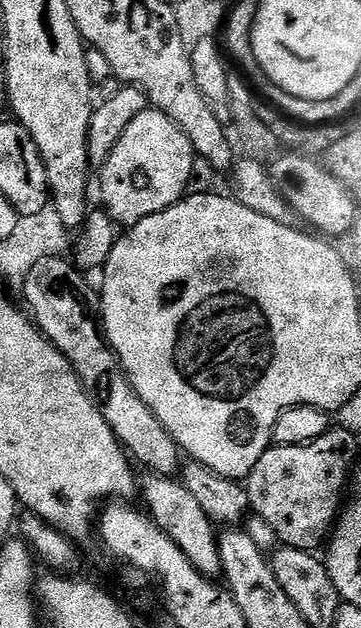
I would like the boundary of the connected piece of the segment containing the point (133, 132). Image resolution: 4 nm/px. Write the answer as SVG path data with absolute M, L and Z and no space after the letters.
M148 108L129 124L129 128L125 128L125 136L117 140L117 148L113 148L113 152L98 171L99 194L103 197L102 209L111 215L112 222L123 228L130 228L141 220L177 204L187 193L186 184L189 183L195 157L195 149L183 129L160 110Z

